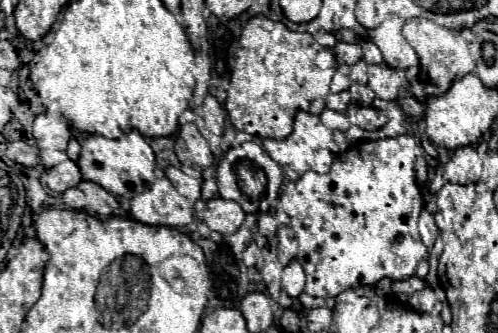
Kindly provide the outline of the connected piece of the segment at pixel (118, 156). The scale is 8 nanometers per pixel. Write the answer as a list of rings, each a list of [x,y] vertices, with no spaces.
[[[129,131],[119,139],[105,139],[101,135],[89,135],[83,141],[79,163],[81,177],[103,187],[109,195],[119,199],[133,199],[139,191],[149,189],[155,183],[155,155],[151,147],[143,141],[139,131]]]

